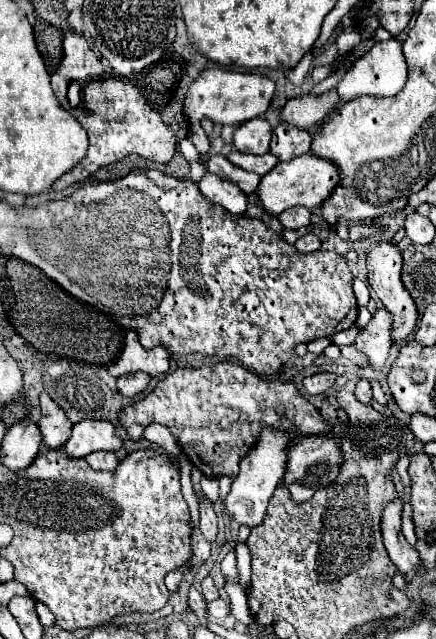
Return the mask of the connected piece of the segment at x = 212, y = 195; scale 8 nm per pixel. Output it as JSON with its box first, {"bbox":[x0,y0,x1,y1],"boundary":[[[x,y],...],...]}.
{"bbox":[199,173,247,215],"boundary":[[[207,173],[199,181],[199,189],[209,201],[225,207],[233,215],[243,215],[247,209],[247,195],[243,195],[235,183],[225,181],[215,173]]]}

